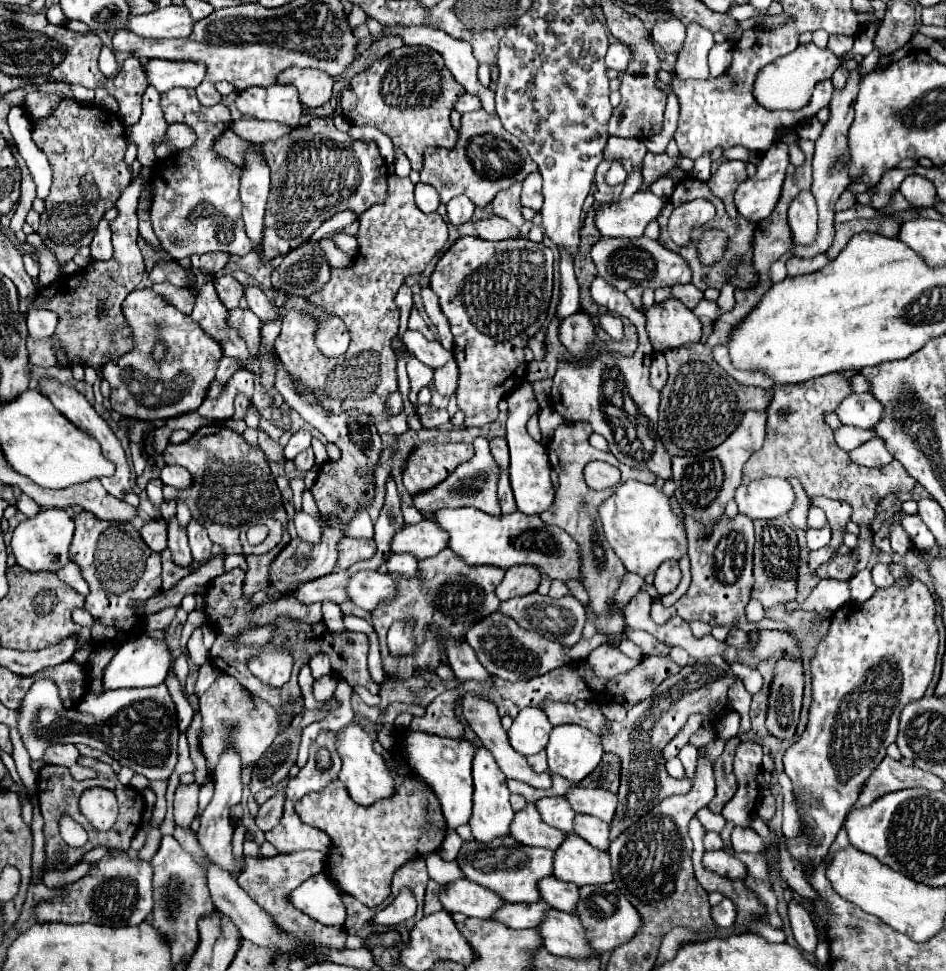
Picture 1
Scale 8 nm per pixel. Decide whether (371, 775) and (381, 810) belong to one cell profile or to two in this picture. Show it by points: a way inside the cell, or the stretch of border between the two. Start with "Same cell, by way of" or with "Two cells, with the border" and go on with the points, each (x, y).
Two cells, with the border (348, 792), (348, 795), (358, 805), (365, 806), (372, 805), (372, 803), (380, 799), (389, 797), (394, 792), (395, 783), (386, 767), (385, 760)

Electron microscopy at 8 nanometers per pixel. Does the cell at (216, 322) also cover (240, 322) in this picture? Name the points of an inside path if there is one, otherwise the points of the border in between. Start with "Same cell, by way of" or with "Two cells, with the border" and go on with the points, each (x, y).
Two cells, with the border (229, 310), (227, 324), (232, 329), (234, 329), (235, 334), (238, 334), (243, 339), (243, 344), (246, 344), (247, 352), (249, 352), (248, 360)

